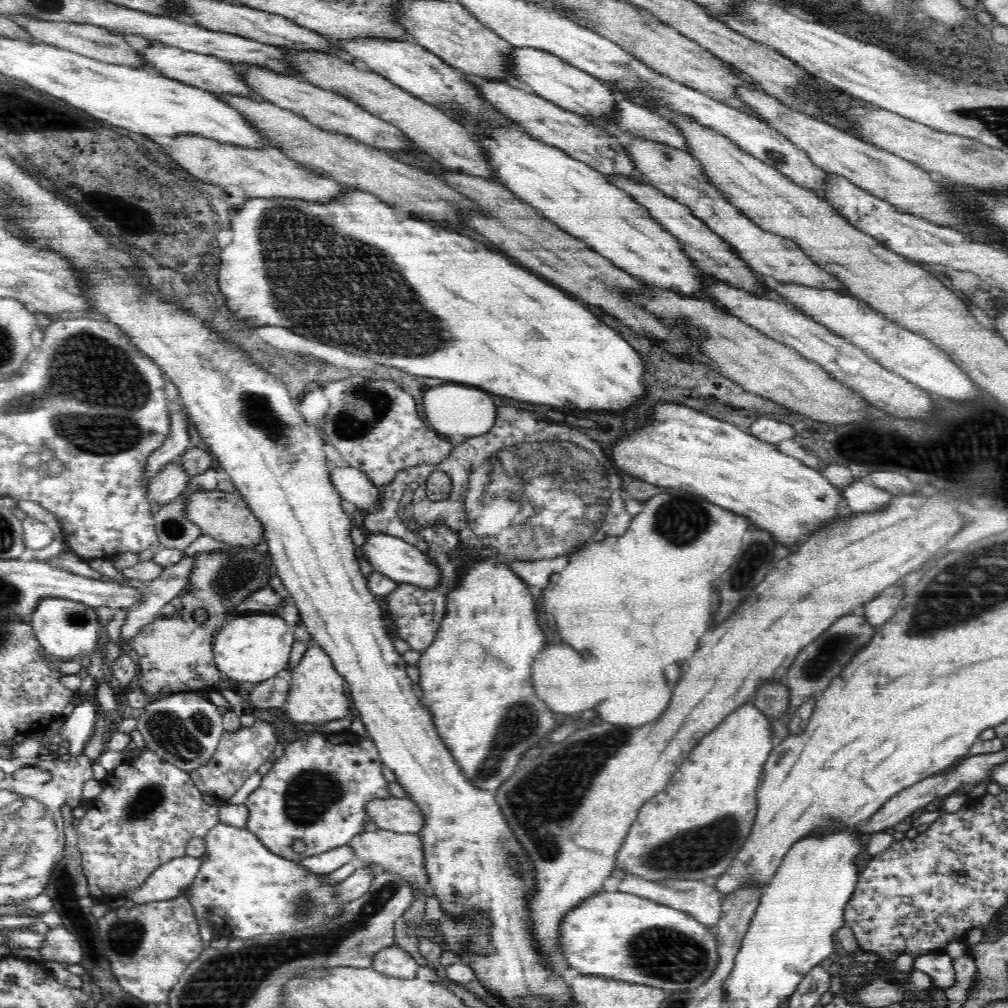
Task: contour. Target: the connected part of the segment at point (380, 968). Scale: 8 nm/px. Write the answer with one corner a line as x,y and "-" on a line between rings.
393,945
377,953
372,960
372,968
381,974
402,979
414,979
420,964
398,945

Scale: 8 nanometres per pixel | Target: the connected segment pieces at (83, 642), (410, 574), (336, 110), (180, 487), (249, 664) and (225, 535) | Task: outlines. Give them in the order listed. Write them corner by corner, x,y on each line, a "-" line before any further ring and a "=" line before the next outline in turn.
47,595
38,602
28,622
32,625
34,634
42,646
45,646
45,649
56,658
78,660
76,656
86,656
85,658
88,659
96,650
96,640
99,636
96,608
86,606
85,603
78,602
76,599
=
367,534
365,543
360,547
362,554
368,558
368,564
374,571
404,585
416,585
418,588
434,590
443,582
440,568
431,561
428,555
422,553
414,545
410,545
403,539
384,534
=
235,64
242,67
242,73
246,81
252,85
255,94
259,99
268,100
280,108
290,110
292,113
308,121
310,124
330,134
339,134
351,140
358,141
358,144
366,145
369,148
390,148
390,150
412,150
412,141
404,142
404,133
391,122
386,122
374,114
370,114
360,105
350,100
339,97
328,90
322,90
305,80
298,80
296,76
285,76
276,72
269,72
266,68
247,66
247,64
=
183,460
169,463
155,478
148,480
149,499
156,510
182,496
192,480
=
250,612
231,616
214,638
214,664
225,678
240,682
260,684
269,680
288,666
296,638
294,625
282,619
281,613
=
219,488
196,489
188,496
185,519
197,524
202,534
209,534
214,540
232,547
254,548
259,545
260,536
264,538
263,523
254,516
238,492
230,494

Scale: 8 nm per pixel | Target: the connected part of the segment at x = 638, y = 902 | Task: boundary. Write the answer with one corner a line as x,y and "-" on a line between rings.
595,891
576,903
560,922
556,950
565,964
583,976
642,984
667,993
702,987
720,961
715,928
707,928
686,912
622,891

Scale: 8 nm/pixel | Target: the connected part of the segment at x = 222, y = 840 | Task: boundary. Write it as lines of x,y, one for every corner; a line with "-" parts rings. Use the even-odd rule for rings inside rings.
218,822
206,832
204,840
204,855
206,855
206,858
203,860
202,864
200,864
200,870
198,874
196,874
194,882
187,888
187,894
189,895
186,897
193,906
194,911
197,912
197,921
203,926
207,936
210,936
210,934
217,934
228,939
252,939
258,938
260,934
282,934
286,931
302,931
306,928
320,926
320,924
324,924
326,920
334,918
334,915
340,915
343,912
342,906
348,904
348,901
340,901
340,897
334,893
336,892
334,888
336,888
340,882
330,885
324,881
326,875
312,873
312,871
304,869
304,867
300,865
300,861
282,858
271,853
266,846
262,844
262,841
258,840
258,837
252,834
247,828
230,826
224,822

